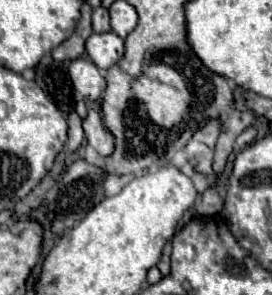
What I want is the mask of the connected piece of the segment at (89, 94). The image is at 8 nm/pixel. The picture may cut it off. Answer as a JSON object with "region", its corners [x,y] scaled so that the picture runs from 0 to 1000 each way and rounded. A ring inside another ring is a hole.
{"region":[[[279,197],[257,217],[257,264],[290,332],[316,332],[331,346],[360,339],[390,305],[390,271],[360,224],[331,197]]]}

